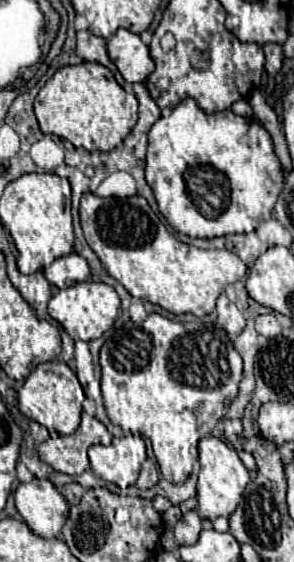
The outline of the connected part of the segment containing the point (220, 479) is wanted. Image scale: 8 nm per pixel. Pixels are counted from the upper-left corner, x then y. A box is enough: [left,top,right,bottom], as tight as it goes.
[197,436,251,522]

